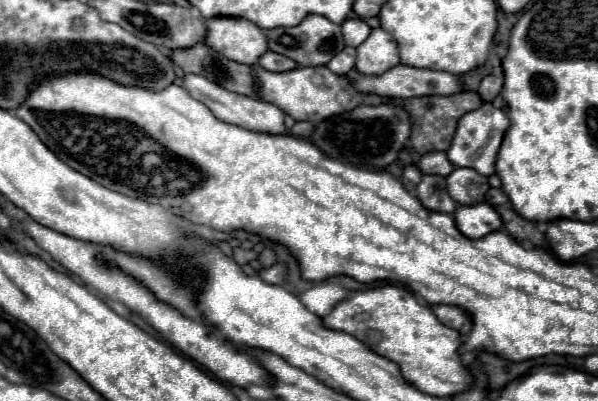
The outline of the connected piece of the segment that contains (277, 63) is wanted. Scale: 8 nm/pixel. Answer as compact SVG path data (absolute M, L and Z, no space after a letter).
M267 52L259 58L259 66L269 70L269 72L287 72L287 70L293 70L297 68L297 62L293 62L291 58L285 58L283 54L277 54L277 52Z

